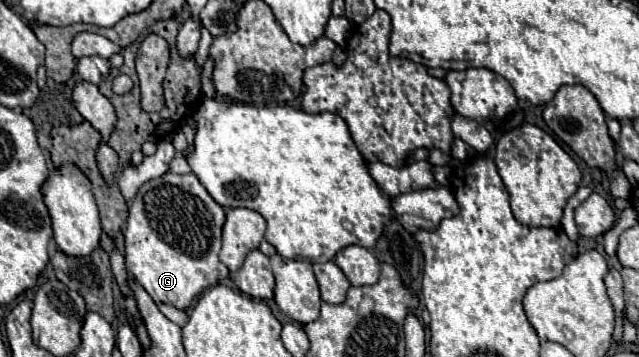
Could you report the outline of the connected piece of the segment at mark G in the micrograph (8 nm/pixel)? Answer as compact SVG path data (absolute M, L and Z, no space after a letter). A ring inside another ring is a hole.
M165 173L155 181L147 181L129 207L125 229L127 271L155 303L187 309L203 289L229 275L229 269L219 261L223 223L225 209L193 173Z

